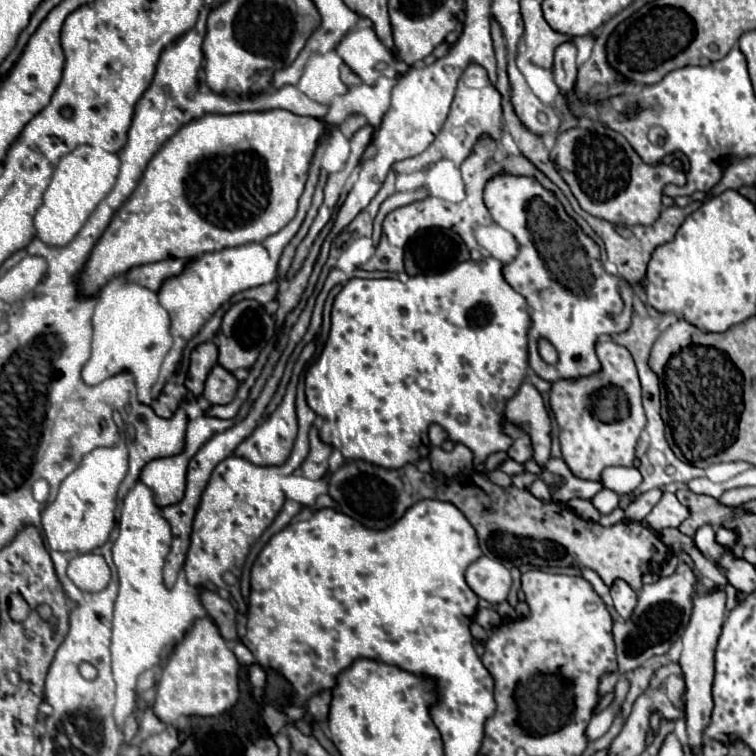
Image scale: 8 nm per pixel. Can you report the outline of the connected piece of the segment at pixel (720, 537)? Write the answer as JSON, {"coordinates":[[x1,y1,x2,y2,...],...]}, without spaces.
{"coordinates":[[715,527,715,533,717,533,717,541,729,549,733,549,735,541,737,541,737,533,731,531,731,529,725,529,725,527]]}

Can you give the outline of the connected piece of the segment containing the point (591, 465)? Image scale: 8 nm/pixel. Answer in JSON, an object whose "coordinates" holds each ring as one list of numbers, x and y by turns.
{"coordinates":[[599,341,595,349,601,363,597,373,577,379,559,379,551,385,549,393,549,405,559,425,563,461,575,477,589,481,601,481,601,473,607,465,633,465,635,445,647,421,641,407,641,387,631,353,613,341]]}

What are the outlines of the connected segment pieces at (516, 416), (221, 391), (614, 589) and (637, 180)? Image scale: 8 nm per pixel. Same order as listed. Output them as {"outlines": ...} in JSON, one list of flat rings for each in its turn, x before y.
{"outlines":[[[527,381,519,387,517,395,507,403,507,421,527,431,533,447,533,461,541,467,541,479,553,491,563,485,563,477,551,475,545,469,551,453,551,421,539,391]],[[215,365,205,381,203,397,211,405,227,405,233,401,237,387,239,387,237,379,229,371,225,371,221,365]],[[617,579,613,585,611,585,611,597,613,597,613,605,617,609,617,613,623,617,623,619,629,619,631,611,635,609,635,603,637,603,637,595,635,591,621,579]],[[585,119,579,121,577,127,559,133,553,149,549,151,549,159,553,161,553,165,565,179,565,183,569,185,569,189,575,195,575,199,579,201,581,209,593,217,605,219,615,225,651,225,651,223,655,223,659,219,659,213,663,207,661,205,663,187,667,183,685,185,685,181,687,181,683,163,679,159,673,159,669,165,647,165,641,161,641,157,635,153,635,149,627,143,627,139,623,135,619,135,617,131,613,131,609,127,601,127,601,125,595,125]]]}

